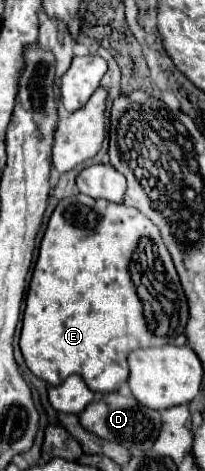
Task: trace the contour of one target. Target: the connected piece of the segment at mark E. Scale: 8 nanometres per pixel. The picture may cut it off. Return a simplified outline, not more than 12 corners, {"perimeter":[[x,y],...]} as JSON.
{"perimeter":[[49,219],[19,347],[49,385],[127,381],[189,311],[153,221]]}

